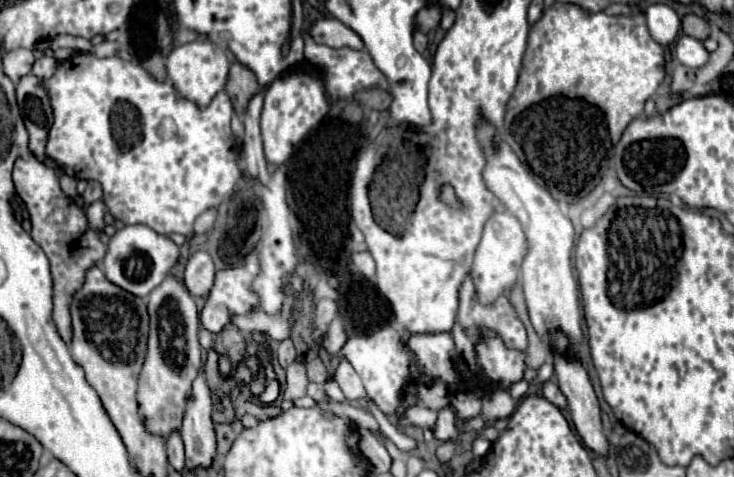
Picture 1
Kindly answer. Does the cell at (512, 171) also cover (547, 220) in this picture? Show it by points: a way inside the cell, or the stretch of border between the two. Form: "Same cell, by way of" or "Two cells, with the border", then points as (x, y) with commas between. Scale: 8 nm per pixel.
Same cell, by way of (524, 197)

